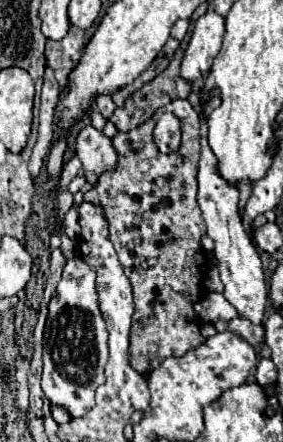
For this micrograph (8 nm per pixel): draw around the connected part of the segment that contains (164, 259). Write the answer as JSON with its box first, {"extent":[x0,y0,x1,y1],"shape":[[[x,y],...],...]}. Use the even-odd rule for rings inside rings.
{"extent":[84,100,210,376],"shape":[[[172,100],[168,106],[162,106],[156,116],[148,122],[138,126],[130,132],[118,132],[114,140],[114,148],[118,152],[118,166],[112,172],[104,172],[98,184],[84,194],[86,202],[102,204],[106,208],[106,218],[110,224],[110,240],[118,252],[120,264],[124,274],[132,282],[132,292],[136,310],[132,317],[132,330],[130,330],[130,366],[148,376],[156,370],[164,358],[168,356],[184,356],[190,348],[196,348],[204,342],[200,334],[200,322],[194,312],[194,304],[204,296],[202,292],[202,278],[210,266],[206,260],[206,252],[200,246],[200,238],[206,236],[206,224],[202,220],[198,202],[196,202],[196,172],[198,172],[198,130],[200,130],[200,116],[190,106],[188,100]],[[164,112],[172,112],[182,122],[182,146],[178,152],[160,154],[152,130],[156,126],[156,116]]]}

